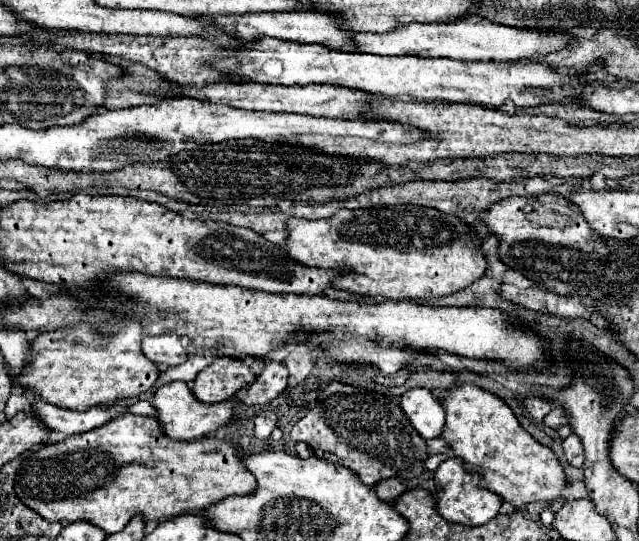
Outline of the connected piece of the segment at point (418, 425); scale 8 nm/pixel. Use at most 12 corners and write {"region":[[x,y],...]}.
{"region":[[425,388],[401,394],[401,410],[421,438],[445,424],[441,402]]}

